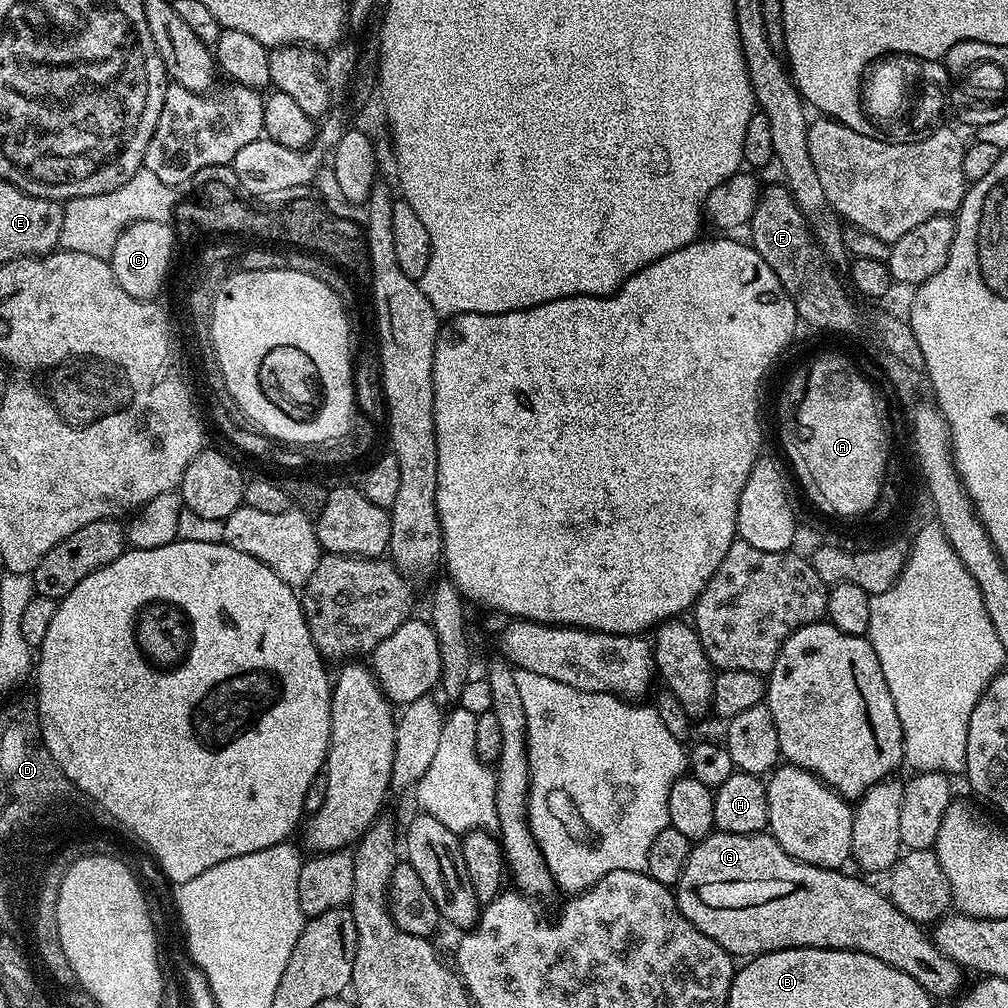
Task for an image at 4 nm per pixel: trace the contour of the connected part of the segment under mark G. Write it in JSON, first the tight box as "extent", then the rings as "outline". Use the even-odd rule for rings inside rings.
{"extent":[674,830,965,998],"outline":[[[716,830],[705,840],[693,843],[692,852],[688,855],[680,880],[674,885],[674,891],[678,908],[684,917],[702,930],[706,938],[714,938],[714,942],[718,942],[718,946],[722,946],[722,950],[734,958],[751,958],[791,948],[833,948],[861,952],[870,954],[870,958],[878,958],[878,962],[886,962],[886,966],[894,966],[894,970],[902,970],[902,974],[910,974],[910,978],[914,978],[914,982],[918,982],[918,986],[922,986],[933,998],[955,997],[965,987],[965,969],[942,954],[933,937],[929,933],[927,936],[924,933],[927,931],[921,925],[906,918],[906,914],[902,914],[902,910],[898,910],[881,889],[879,892],[863,884],[859,875],[847,876],[846,873],[844,870],[819,868],[795,860],[786,854],[786,850],[782,850],[782,846],[778,846],[771,834],[730,834]]]}

